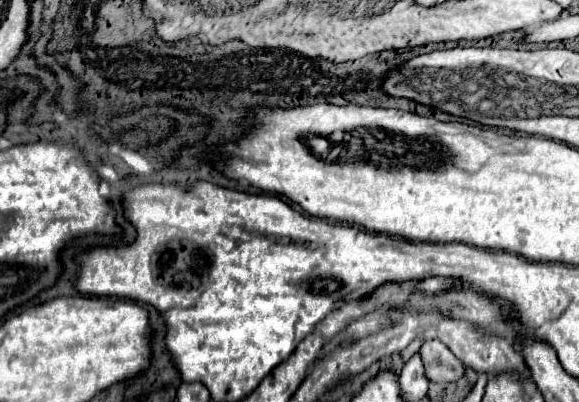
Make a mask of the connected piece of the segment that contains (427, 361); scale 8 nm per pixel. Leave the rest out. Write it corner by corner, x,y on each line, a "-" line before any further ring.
426,341
418,355
422,357
424,363
424,373
428,377
428,381
434,383
454,383
460,377
464,377
466,373
466,365
456,359
456,355
442,343
442,341

